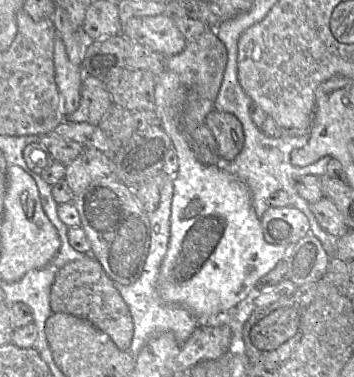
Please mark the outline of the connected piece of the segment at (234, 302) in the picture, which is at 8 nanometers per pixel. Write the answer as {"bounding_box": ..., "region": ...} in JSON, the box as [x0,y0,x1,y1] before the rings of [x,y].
{"bounding_box":[154,70,289,321],"region":[[[166,70],[156,78],[154,112],[157,123],[171,139],[179,162],[178,171],[173,177],[170,239],[161,264],[157,289],[165,302],[188,309],[198,321],[203,316],[218,315],[246,301],[255,292],[258,280],[285,258],[289,246],[273,245],[264,239],[261,219],[252,206],[250,191],[241,181],[223,167],[206,166],[196,159],[190,139],[182,132],[181,114],[185,99],[185,86],[175,72]]]}

